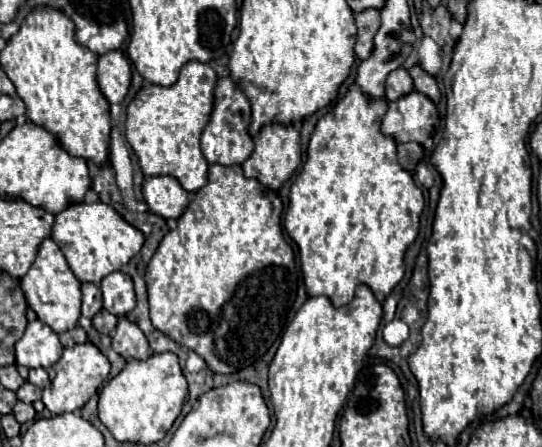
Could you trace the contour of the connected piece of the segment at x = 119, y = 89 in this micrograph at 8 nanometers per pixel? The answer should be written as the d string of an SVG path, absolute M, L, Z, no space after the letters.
M109 51L99 57L97 83L109 103L121 103L131 83L131 65L123 51Z

